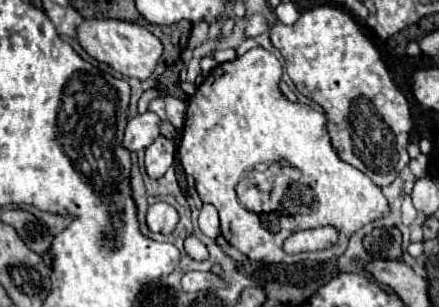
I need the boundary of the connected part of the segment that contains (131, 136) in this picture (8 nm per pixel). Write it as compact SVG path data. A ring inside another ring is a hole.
M153 111L135 115L133 119L129 119L125 129L125 139L123 139L125 147L129 147L129 151L139 151L143 147L149 147L159 137L159 125L161 119Z

